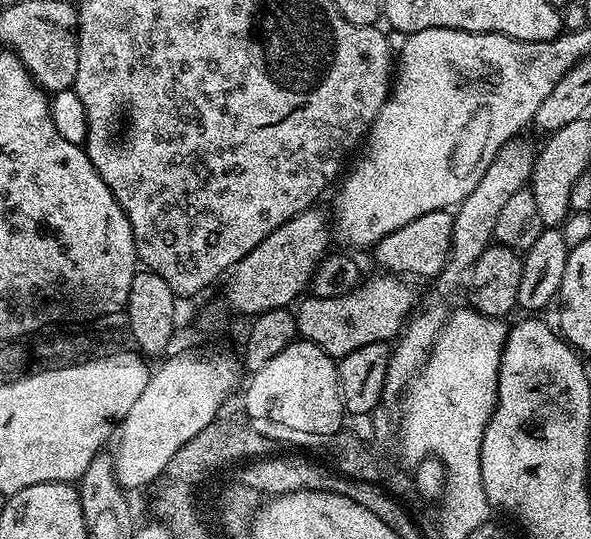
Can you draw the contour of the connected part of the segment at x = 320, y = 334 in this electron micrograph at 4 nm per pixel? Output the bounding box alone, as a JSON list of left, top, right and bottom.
[294,273,417,357]

